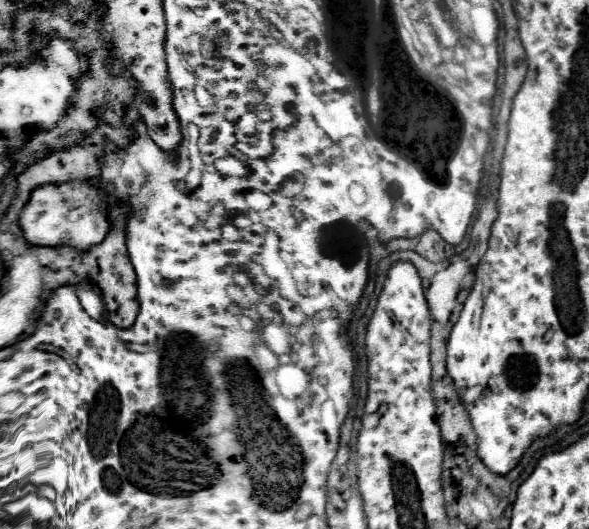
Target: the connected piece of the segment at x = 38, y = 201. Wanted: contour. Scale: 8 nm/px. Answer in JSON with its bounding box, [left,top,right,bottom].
[19,186,109,250]

